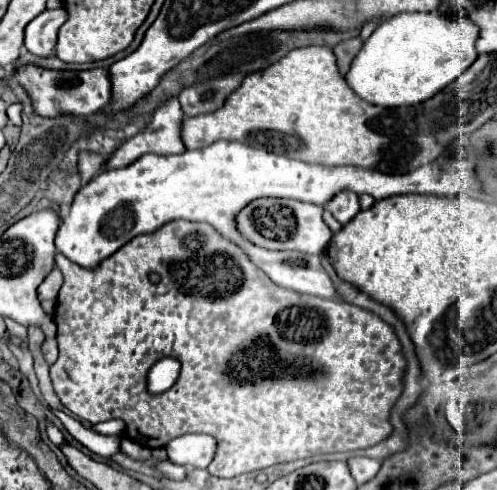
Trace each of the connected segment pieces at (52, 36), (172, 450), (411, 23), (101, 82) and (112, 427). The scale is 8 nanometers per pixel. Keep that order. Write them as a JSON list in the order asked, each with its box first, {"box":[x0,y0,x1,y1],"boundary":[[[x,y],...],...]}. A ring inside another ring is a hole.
[{"box":[25,8,67,56],"boundary":[[[65,8],[45,10],[25,28],[25,48],[35,56],[53,56],[59,26],[67,20]]]},{"box":[167,434,215,468],"boundary":[[[187,434],[167,444],[167,456],[171,462],[191,468],[207,468],[215,456],[215,440],[203,434]]]},{"box":[345,12,477,106],"boundary":[[[439,12],[397,14],[373,30],[351,62],[345,80],[361,100],[373,106],[413,106],[435,96],[475,62],[475,40],[477,28],[463,12],[459,18],[445,18]]]},{"box":[15,66,113,116],"boundary":[[[23,66],[15,72],[15,78],[19,84],[27,88],[35,112],[43,116],[57,116],[59,112],[87,116],[107,106],[113,98],[113,86],[107,68],[93,68],[85,72],[63,72],[63,70],[43,70],[37,66]]]},{"box":[91,420,123,436],"boundary":[[[111,420],[111,422],[99,422],[95,426],[91,426],[97,434],[103,434],[103,436],[117,436],[123,432],[123,422],[121,420]]]}]

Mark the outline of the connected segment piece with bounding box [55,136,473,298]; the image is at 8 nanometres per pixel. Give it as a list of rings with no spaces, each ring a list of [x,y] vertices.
[[[459,136],[457,140],[457,158],[441,158],[403,176],[387,176],[367,168],[319,168],[317,164],[303,164],[239,142],[215,142],[207,148],[187,150],[175,156],[143,154],[121,170],[101,172],[75,194],[69,216],[63,218],[57,230],[55,246],[71,262],[83,268],[95,268],[101,260],[117,252],[135,236],[155,232],[167,222],[207,222],[229,242],[237,244],[271,282],[299,294],[331,298],[335,296],[335,290],[319,262],[319,256],[273,252],[251,244],[237,228],[237,214],[251,204],[251,200],[267,196],[293,198],[321,206],[343,188],[357,194],[371,194],[375,200],[397,194],[455,196],[467,188],[467,182],[473,176],[471,162],[467,160],[467,150],[463,146],[465,138],[467,136]]]

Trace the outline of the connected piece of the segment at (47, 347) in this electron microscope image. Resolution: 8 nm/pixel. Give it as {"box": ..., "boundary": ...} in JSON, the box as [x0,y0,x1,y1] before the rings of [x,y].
{"box":[41,339,59,365],"boundary":[[[46,339],[42,344],[41,351],[43,352],[46,362],[49,365],[53,364],[57,360],[59,352],[56,339]]]}

